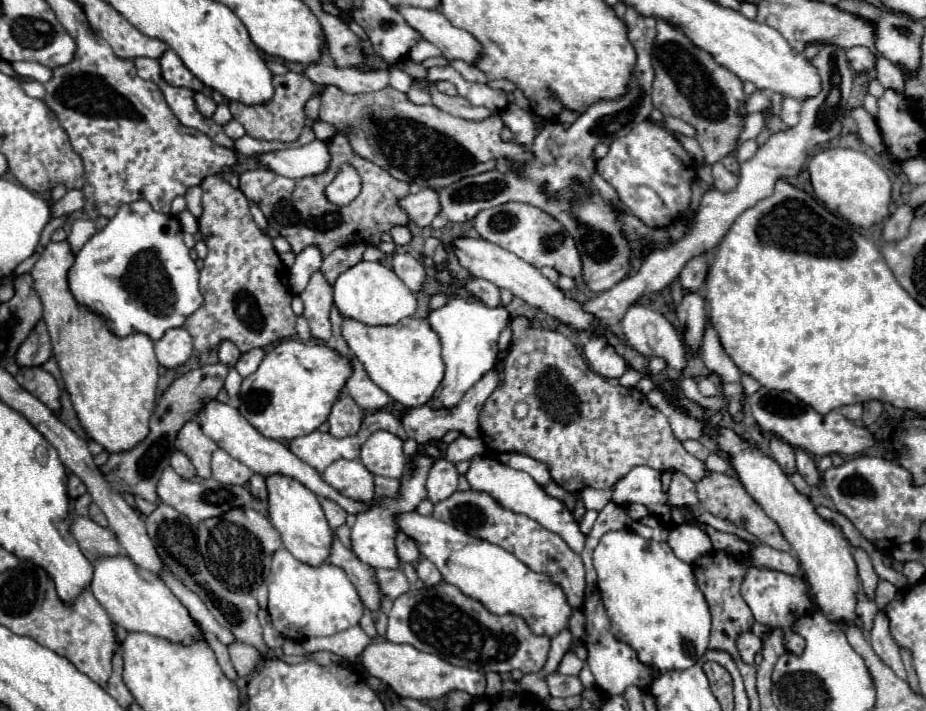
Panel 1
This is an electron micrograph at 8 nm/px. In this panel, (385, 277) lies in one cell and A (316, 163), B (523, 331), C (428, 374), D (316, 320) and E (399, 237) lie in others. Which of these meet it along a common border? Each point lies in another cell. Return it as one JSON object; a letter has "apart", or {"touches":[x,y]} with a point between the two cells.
{"A":"apart","B":"apart","C":{"touches":[380,324]},"D":{"touches":[332,294]},"E":"apart"}

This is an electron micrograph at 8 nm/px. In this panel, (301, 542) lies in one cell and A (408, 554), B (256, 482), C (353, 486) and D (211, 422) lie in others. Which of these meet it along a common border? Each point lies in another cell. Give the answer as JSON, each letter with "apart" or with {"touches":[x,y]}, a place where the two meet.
{"A":"apart","B":{"touches":[267,490]},"C":"apart","D":{"touches":[296,480]}}

